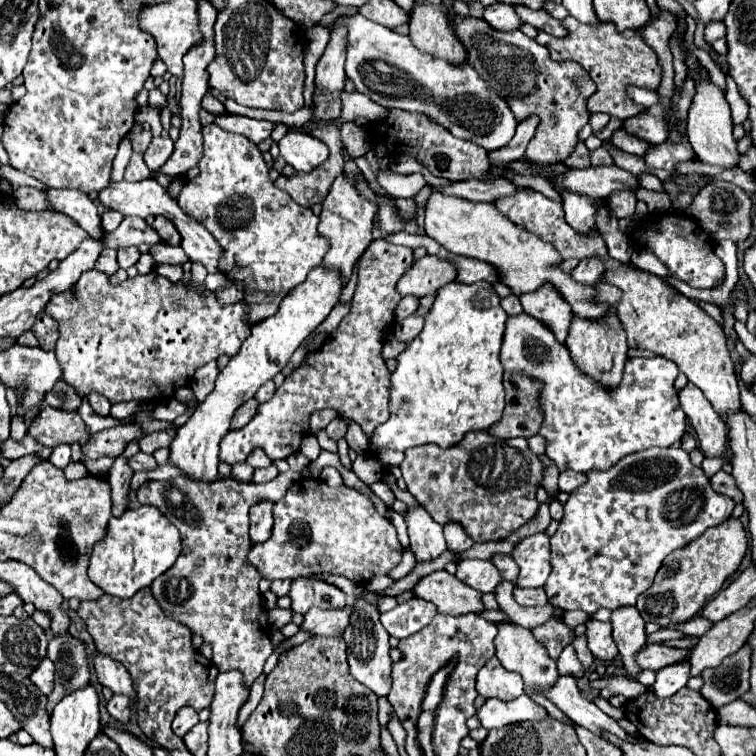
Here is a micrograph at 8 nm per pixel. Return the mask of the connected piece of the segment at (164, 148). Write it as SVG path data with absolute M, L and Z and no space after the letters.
M153 138L149 148L143 154L145 164L149 166L149 170L159 168L159 164L165 164L167 156L171 156L171 148L173 148L173 140L171 138Z

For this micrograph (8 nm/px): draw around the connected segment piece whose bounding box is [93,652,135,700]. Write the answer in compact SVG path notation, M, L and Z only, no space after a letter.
M95 652L93 654L93 666L97 672L97 678L103 686L111 688L115 694L125 694L131 700L135 700L135 688L131 684L131 676L123 664L117 660L111 660L111 656Z

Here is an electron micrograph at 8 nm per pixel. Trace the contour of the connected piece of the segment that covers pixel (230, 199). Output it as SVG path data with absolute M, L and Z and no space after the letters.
M217 124L203 126L203 156L197 162L197 168L199 176L185 182L183 190L177 196L177 202L189 216L195 216L195 220L199 220L213 234L223 250L219 270L231 280L231 284L227 284L223 292L215 292L217 302L221 306L227 306L243 300L249 308L247 324L253 326L267 316L273 316L279 310L281 300L307 278L309 270L323 262L329 240L319 236L317 232L319 216L315 216L309 208L295 204L285 192L273 186L263 154L259 152L257 144L253 144L245 136L221 130Z

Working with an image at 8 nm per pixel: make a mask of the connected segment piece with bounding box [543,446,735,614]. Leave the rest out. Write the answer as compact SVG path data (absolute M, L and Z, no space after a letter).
M647 448L639 454L625 456L607 472L589 472L587 484L569 494L565 516L551 536L551 574L545 582L547 600L561 610L583 610L595 614L599 608L617 610L635 606L665 560L677 548L701 536L707 528L725 522L735 508L727 496L713 492L703 470L693 466L683 448Z

